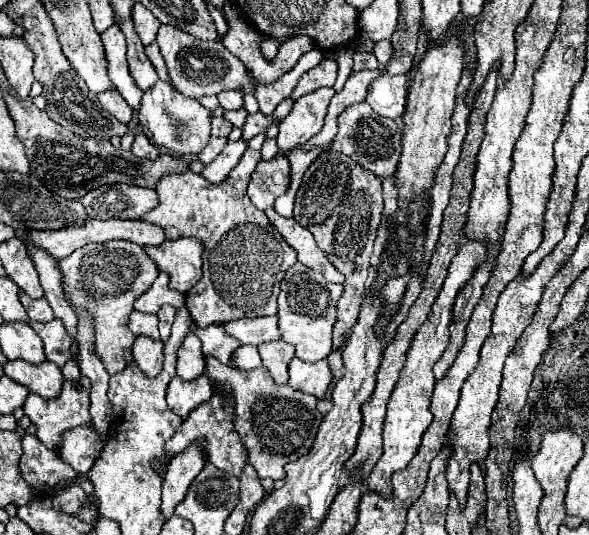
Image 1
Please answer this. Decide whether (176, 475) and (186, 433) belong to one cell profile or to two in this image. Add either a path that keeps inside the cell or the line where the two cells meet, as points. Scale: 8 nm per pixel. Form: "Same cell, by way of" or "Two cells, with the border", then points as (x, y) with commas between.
Two cells, with the border (168, 461), (173, 459), (173, 456), (176, 456), (179, 452), (183, 452), (192, 443), (196, 443), (196, 441), (204, 443), (204, 451), (208, 461)

